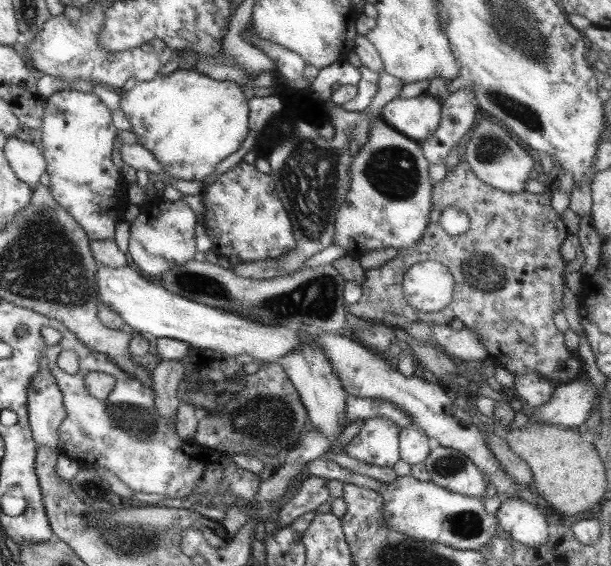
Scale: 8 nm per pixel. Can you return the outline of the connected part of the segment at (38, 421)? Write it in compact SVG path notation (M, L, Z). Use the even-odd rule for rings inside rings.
M40 358L40 371L28 389L29 425L38 446L59 448L60 425L66 418L63 394L54 375L48 371L49 359Z

